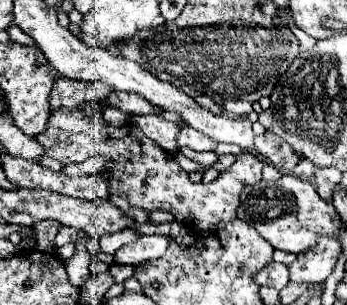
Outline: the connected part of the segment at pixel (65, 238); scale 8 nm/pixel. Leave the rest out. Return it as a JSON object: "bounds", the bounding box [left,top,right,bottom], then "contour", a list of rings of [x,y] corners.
{"bounds":[54,227,78,249],"contour":[[[60,227],[58,235],[54,239],[54,249],[60,249],[62,245],[76,241],[76,237],[78,237],[78,231],[76,229],[72,229],[72,227]]]}

